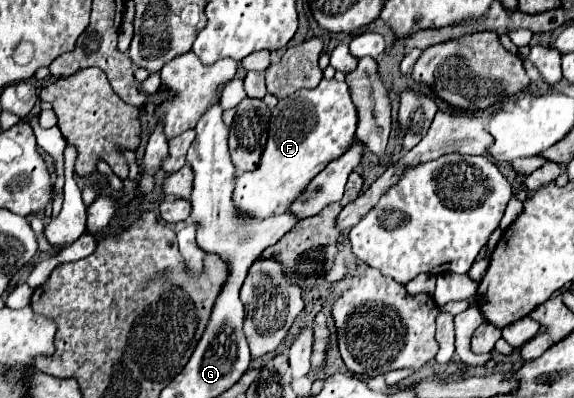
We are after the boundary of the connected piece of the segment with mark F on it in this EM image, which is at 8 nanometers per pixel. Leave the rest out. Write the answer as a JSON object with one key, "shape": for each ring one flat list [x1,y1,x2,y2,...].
{"shape":[[322,79,316,89,300,89,278,101,272,109,270,135,262,159,254,171,234,177,234,205,242,217,274,217,290,209,290,203,306,191,308,183,332,159,340,157,356,131,356,107,346,83]]}

